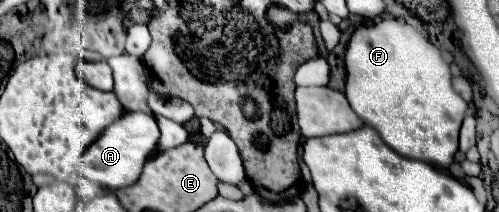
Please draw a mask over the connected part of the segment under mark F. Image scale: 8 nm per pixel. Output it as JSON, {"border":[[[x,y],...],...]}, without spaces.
{"border":[[[381,20],[355,30],[347,46],[345,68],[345,96],[351,108],[381,134],[389,148],[437,168],[451,166],[467,102],[453,90],[449,64],[433,44],[409,24]]]}

